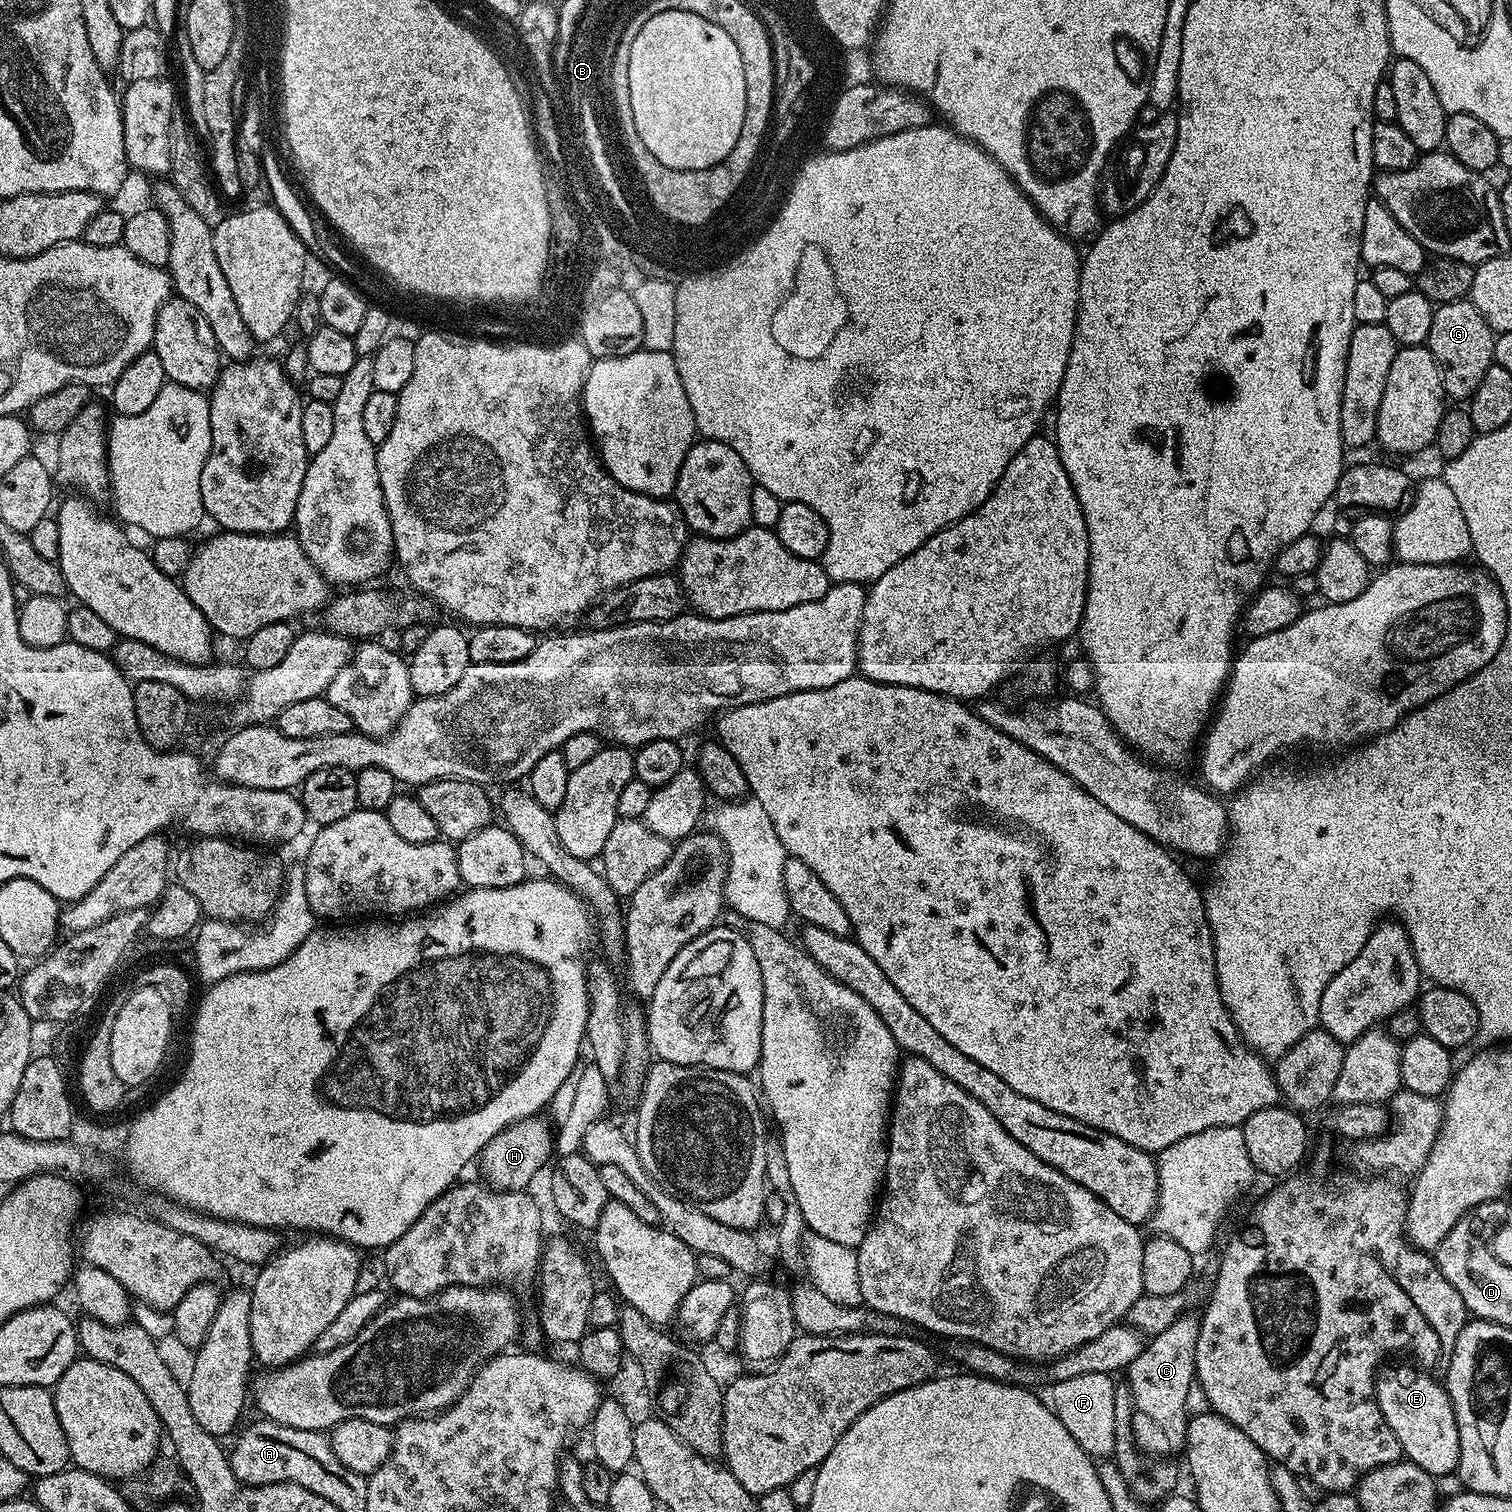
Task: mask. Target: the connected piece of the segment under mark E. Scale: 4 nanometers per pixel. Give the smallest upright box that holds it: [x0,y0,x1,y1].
[1376,1362,1460,1477]

